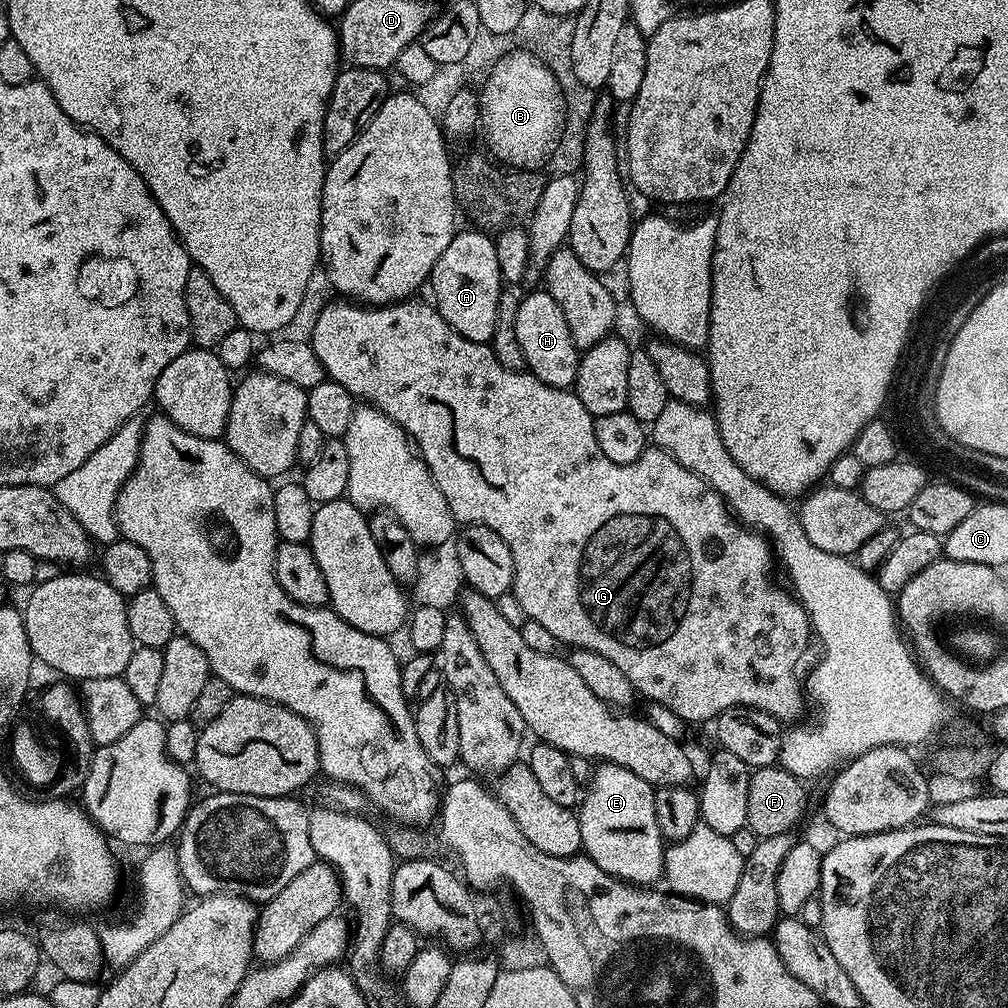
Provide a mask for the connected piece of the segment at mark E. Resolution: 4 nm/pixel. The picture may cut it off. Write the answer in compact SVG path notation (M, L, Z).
M601 763L592 776L592 792L585 791L578 805L580 842L583 855L593 860L608 876L629 886L652 884L665 875L666 841L658 826L657 789L625 768Z

